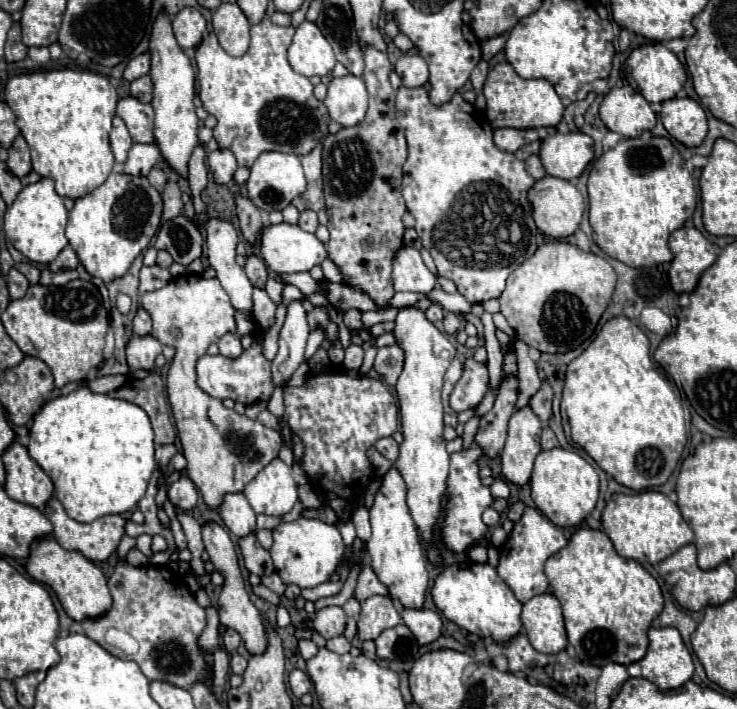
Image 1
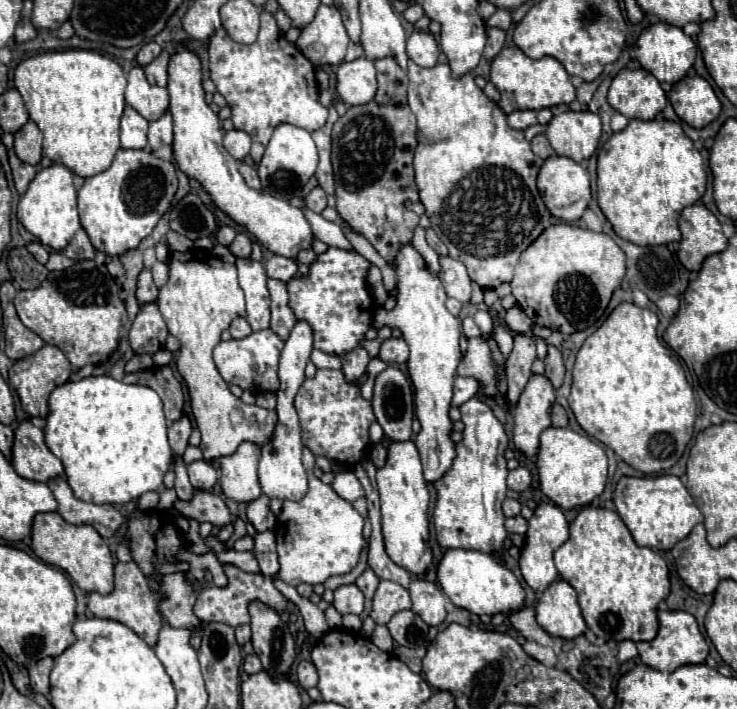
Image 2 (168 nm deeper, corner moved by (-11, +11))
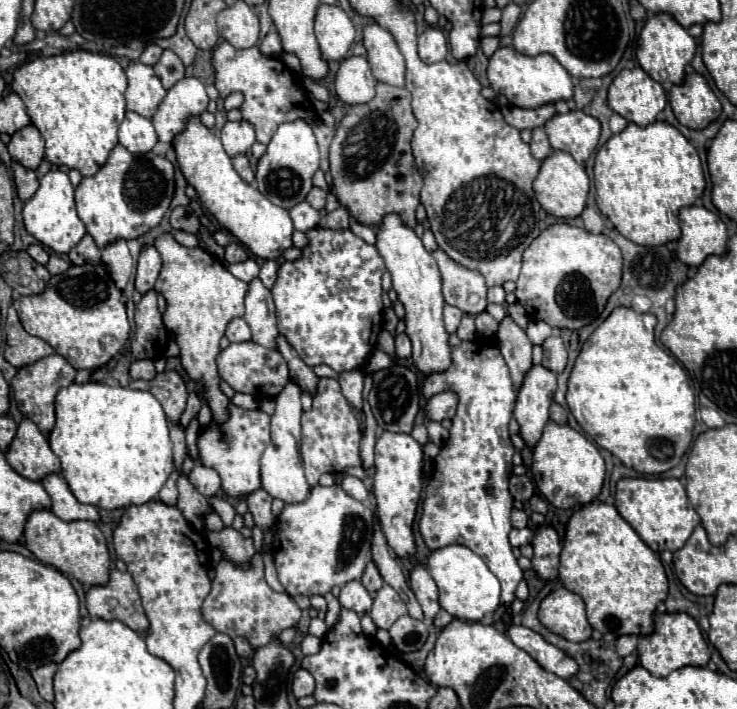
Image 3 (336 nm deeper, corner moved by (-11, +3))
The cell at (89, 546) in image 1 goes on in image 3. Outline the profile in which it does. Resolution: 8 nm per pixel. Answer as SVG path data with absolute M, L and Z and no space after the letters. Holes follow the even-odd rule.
M49 473L41 479L41 485L51 497L51 511L63 519L63 521L77 521L77 519L89 519L99 521L99 511L93 505L79 503L75 495L69 491L65 479L59 473Z

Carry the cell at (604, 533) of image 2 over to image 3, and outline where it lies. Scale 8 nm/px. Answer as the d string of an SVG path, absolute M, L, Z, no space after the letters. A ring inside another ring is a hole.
M587 503L577 509L565 531L565 543L561 551L559 579L567 589L581 595L587 607L587 619L593 629L605 633L621 635L649 635L653 631L653 613L659 601L667 597L667 575L655 551L637 535L637 531L617 513L615 505L609 503Z

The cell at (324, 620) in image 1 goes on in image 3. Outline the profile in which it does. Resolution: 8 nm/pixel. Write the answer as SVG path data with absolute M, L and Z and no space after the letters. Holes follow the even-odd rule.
M349 581L347 585L343 585L339 601L343 607L353 609L357 615L365 615L373 605L373 597L371 593L367 593L361 581Z

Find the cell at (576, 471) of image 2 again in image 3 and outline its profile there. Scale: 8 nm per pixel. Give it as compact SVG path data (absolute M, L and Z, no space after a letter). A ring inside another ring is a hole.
M549 421L543 429L543 437L533 449L531 473L537 489L549 503L561 509L571 509L575 505L587 505L599 495L605 479L605 463L595 443L591 443L585 435L569 425Z

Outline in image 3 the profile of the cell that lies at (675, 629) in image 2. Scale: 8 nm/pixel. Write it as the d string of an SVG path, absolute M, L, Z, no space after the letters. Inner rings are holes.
M655 613L655 629L651 635L645 635L639 639L637 653L641 665L655 677L665 677L675 669L687 667L687 665L707 665L711 653L709 647L701 635L701 629L697 621L687 613Z

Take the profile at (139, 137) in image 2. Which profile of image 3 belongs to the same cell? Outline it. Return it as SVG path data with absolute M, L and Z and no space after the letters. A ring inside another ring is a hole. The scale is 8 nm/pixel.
M127 111L125 119L119 125L119 143L131 153L147 153L157 143L157 133L151 119Z

